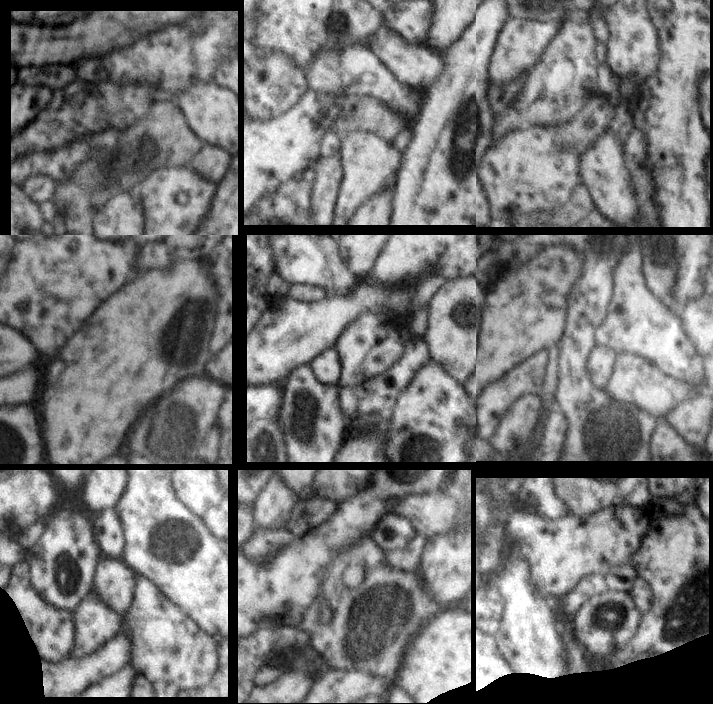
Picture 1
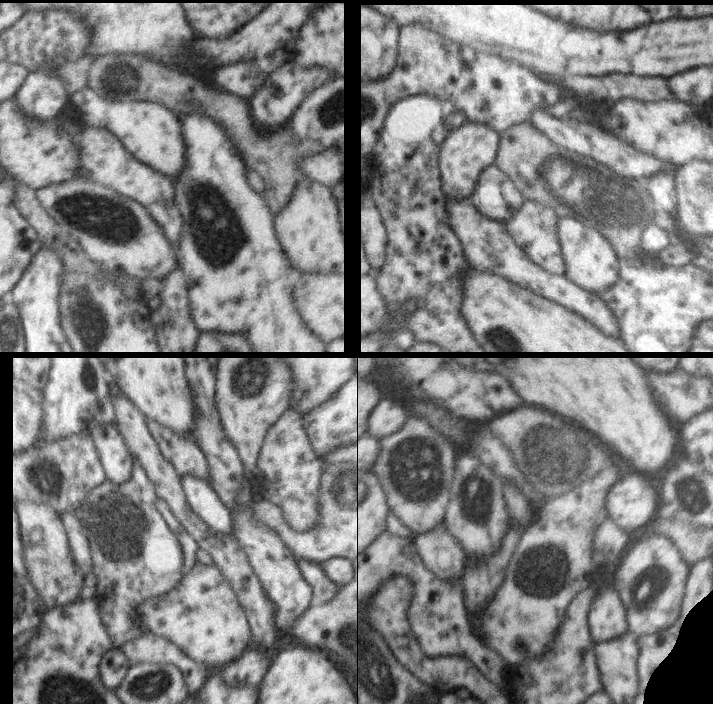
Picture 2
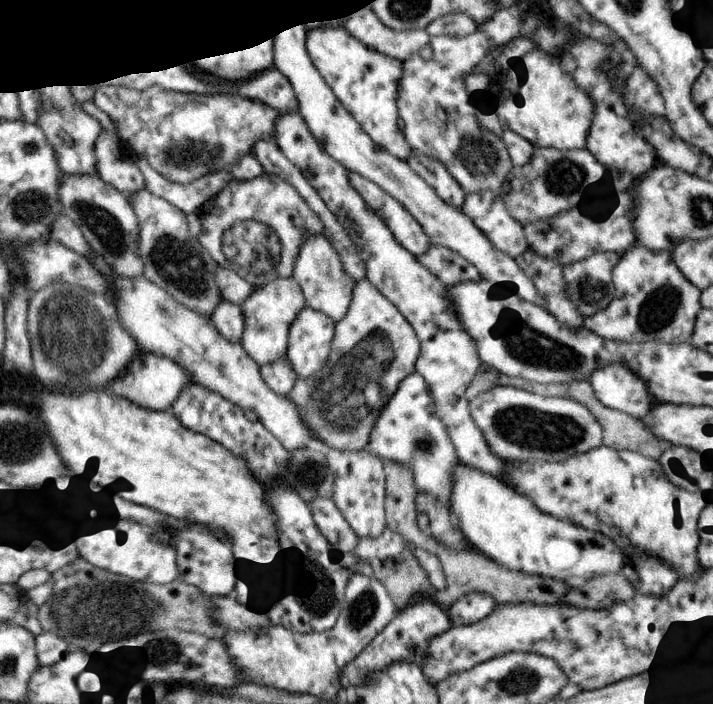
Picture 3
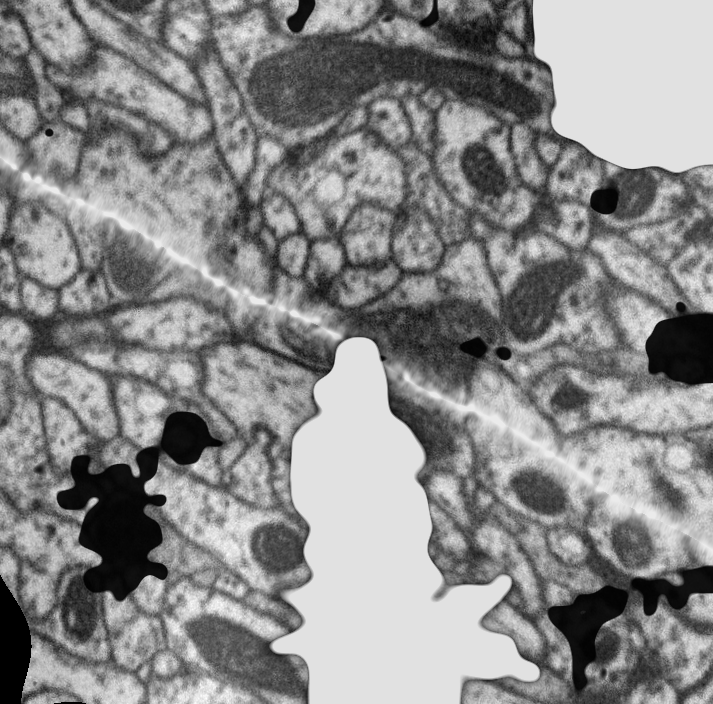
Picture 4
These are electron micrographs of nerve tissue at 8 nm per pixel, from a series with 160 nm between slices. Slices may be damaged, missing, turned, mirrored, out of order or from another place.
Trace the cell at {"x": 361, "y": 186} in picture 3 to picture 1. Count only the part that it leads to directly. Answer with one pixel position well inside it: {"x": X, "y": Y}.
{"x": 512, "y": 431}

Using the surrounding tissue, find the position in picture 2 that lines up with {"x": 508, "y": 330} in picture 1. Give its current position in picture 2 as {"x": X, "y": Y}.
{"x": 187, "y": 413}

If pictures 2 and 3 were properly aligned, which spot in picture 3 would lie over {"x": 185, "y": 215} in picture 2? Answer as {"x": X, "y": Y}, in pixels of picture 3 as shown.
{"x": 466, "y": 458}

